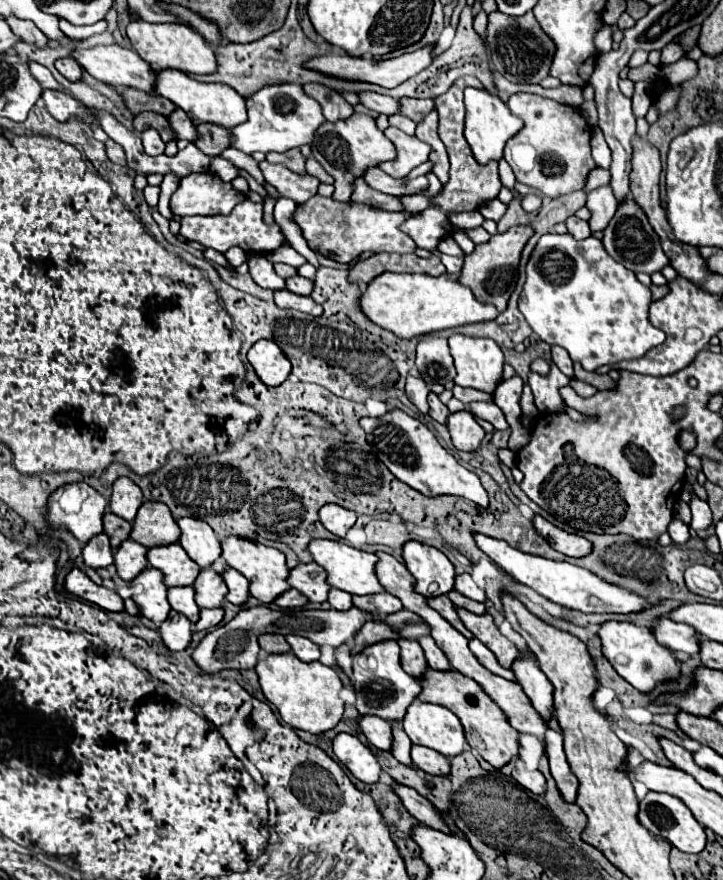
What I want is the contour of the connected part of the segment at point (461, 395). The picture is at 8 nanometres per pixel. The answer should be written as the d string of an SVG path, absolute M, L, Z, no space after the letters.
M454 385L452 395L454 395L454 399L462 401L464 405L468 405L472 401L492 401L492 395L478 391L478 389L466 389L466 387L460 387L460 385Z

